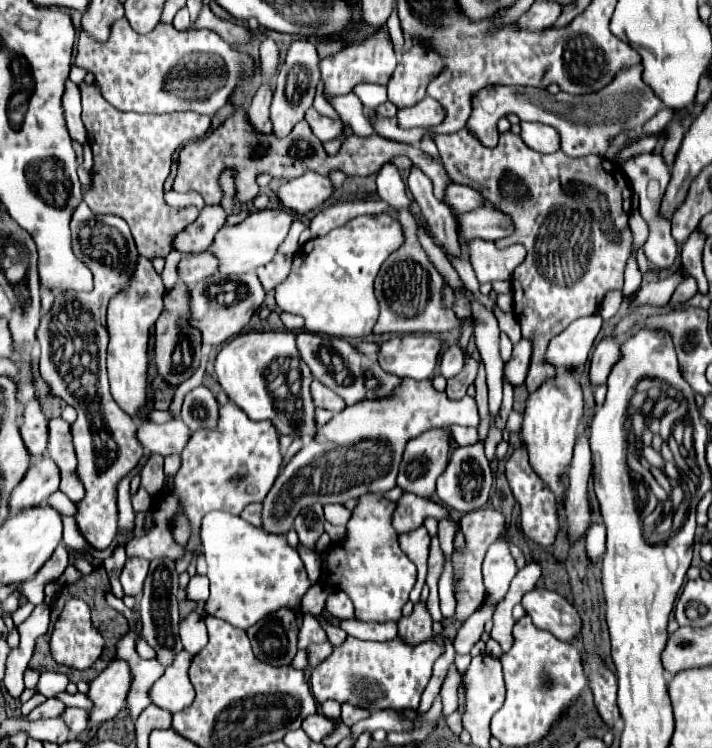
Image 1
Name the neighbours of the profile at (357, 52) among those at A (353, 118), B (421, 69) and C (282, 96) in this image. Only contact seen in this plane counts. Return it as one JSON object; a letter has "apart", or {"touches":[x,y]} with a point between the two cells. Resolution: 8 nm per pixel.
{"A":{"touches":[340,95]},"B":{"touches":[392,73]},"C":{"touches":[320,69]}}

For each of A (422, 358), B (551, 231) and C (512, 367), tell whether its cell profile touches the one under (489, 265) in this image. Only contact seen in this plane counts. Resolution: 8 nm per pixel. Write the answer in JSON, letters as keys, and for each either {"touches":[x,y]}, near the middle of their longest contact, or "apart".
{"A":"apart","B":{"touches":[509,246]},"C":"apart"}

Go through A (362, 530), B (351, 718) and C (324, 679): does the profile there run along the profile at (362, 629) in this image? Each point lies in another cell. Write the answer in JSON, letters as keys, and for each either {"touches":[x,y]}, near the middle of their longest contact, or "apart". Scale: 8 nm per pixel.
{"A":{"touches":[375,621]},"B":"apart","C":{"touches":[371,639]}}

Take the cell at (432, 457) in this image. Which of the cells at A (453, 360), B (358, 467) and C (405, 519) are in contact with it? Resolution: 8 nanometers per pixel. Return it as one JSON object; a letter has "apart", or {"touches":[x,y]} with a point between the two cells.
{"A":"apart","B":{"touches":[412,439]},"C":{"touches":[417,494]}}

